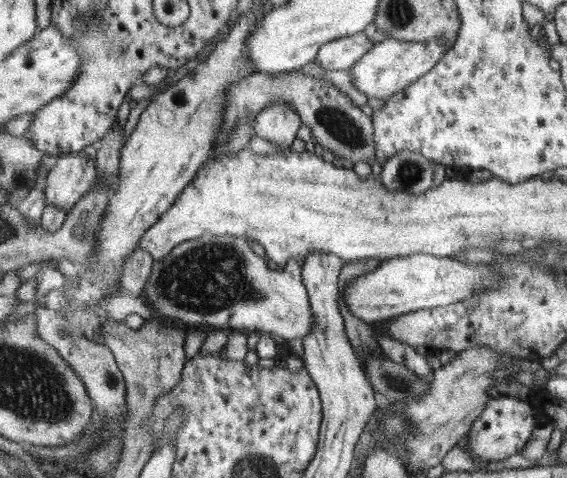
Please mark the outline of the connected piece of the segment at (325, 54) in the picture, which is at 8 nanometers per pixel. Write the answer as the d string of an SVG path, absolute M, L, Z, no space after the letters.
M360 32L324 44L314 61L316 64L320 62L320 68L324 68L324 72L350 70L372 47L374 42L364 32Z

